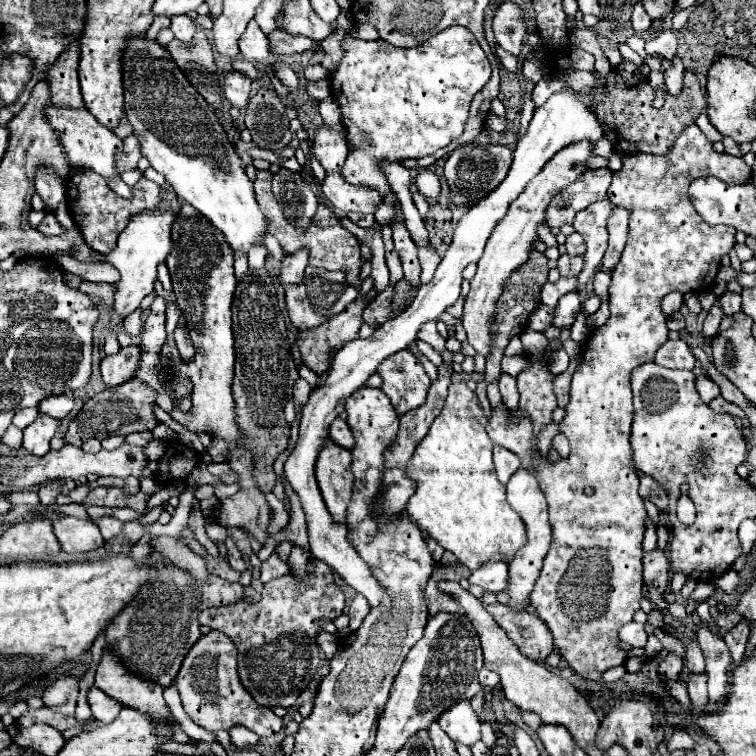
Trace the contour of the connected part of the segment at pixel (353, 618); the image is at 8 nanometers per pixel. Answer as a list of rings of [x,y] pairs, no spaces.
[[[356,594],[356,598],[352,600],[352,604],[350,604],[350,608],[348,608],[348,618],[350,618],[348,628],[350,628],[352,632],[360,628],[362,620],[364,620],[366,614],[368,614],[368,608],[370,608],[370,606],[368,606],[368,600],[364,600],[362,594]]]

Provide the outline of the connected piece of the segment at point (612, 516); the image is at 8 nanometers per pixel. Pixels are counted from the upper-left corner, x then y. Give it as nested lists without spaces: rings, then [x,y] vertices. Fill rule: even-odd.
[[[692,124],[690,128],[686,128],[674,148],[666,154],[666,156],[652,156],[652,154],[628,154],[622,158],[622,168],[618,172],[612,174],[612,184],[608,188],[608,200],[612,202],[612,206],[620,206],[620,208],[628,208],[630,210],[630,222],[628,222],[628,242],[626,242],[626,248],[622,252],[622,258],[618,262],[618,266],[612,270],[612,286],[610,286],[610,320],[592,332],[592,336],[588,338],[590,342],[586,342],[586,350],[582,354],[582,364],[576,368],[574,372],[574,378],[572,378],[572,386],[570,386],[570,402],[566,406],[566,414],[560,422],[560,432],[568,438],[570,442],[570,456],[566,459],[560,459],[558,462],[548,462],[544,459],[542,455],[534,448],[532,444],[533,438],[533,428],[532,423],[527,414],[520,412],[520,410],[508,410],[504,408],[504,404],[498,404],[496,408],[492,408],[492,414],[490,414],[490,420],[488,420],[488,426],[486,426],[486,432],[490,436],[490,440],[498,446],[504,446],[506,450],[514,452],[516,456],[520,456],[521,466],[523,468],[528,468],[528,470],[534,470],[534,476],[540,484],[540,490],[544,492],[546,496],[546,502],[548,502],[548,516],[550,516],[550,524],[552,524],[552,546],[550,546],[550,552],[544,560],[544,568],[540,572],[540,578],[532,590],[532,606],[536,608],[536,612],[540,614],[540,618],[548,624],[552,636],[554,636],[554,646],[556,650],[560,652],[560,656],[568,662],[568,666],[582,678],[586,680],[600,680],[602,674],[608,670],[608,668],[614,668],[614,666],[620,666],[624,664],[626,660],[626,652],[624,650],[618,650],[614,646],[614,642],[618,640],[618,628],[626,622],[632,620],[632,614],[640,608],[640,598],[642,598],[642,538],[644,538],[644,530],[646,530],[646,508],[644,508],[644,500],[642,496],[638,494],[638,476],[634,472],[634,464],[632,464],[632,448],[630,448],[630,426],[632,426],[632,416],[634,416],[634,408],[632,408],[632,390],[630,390],[630,372],[644,364],[644,362],[652,362],[654,360],[654,354],[656,350],[668,340],[668,328],[666,328],[666,316],[662,314],[660,310],[660,302],[662,298],[668,294],[668,292],[704,292],[708,290],[708,287],[713,284],[716,274],[718,274],[718,268],[720,268],[720,258],[724,254],[730,252],[730,248],[736,244],[734,240],[734,234],[736,230],[732,226],[708,226],[694,210],[690,198],[688,198],[688,186],[692,180],[696,178],[702,178],[702,176],[716,176],[720,178],[722,182],[726,184],[742,184],[744,180],[750,178],[750,168],[744,164],[742,158],[736,158],[736,156],[730,156],[730,154],[718,154],[712,146],[712,142],[700,132],[700,128],[696,124]],[[598,548],[602,556],[578,556],[580,552],[584,550],[594,550]]]

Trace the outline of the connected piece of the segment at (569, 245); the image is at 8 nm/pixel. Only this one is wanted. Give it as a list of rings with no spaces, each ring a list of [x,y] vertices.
[[[574,232],[574,234],[570,234],[568,238],[566,238],[566,252],[570,254],[570,256],[582,256],[584,252],[586,252],[586,244],[584,244],[584,238],[578,234],[578,232]]]

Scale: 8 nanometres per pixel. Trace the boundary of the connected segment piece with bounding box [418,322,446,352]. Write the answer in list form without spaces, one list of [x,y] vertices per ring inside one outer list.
[[[436,322],[424,324],[424,328],[420,328],[420,332],[418,332],[418,340],[430,344],[430,346],[436,348],[438,352],[444,352],[444,350],[446,350],[446,348],[444,348],[444,338],[442,338],[442,336],[438,334],[438,330],[436,330]]]

